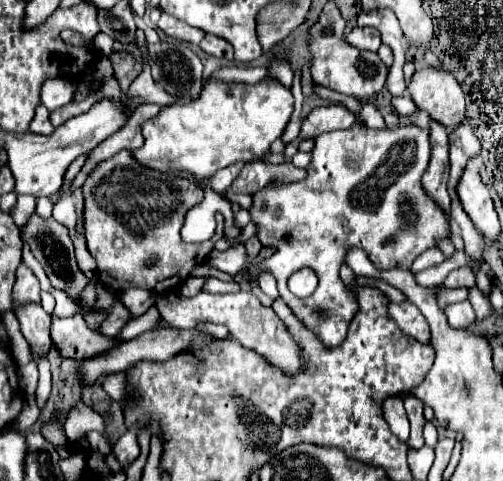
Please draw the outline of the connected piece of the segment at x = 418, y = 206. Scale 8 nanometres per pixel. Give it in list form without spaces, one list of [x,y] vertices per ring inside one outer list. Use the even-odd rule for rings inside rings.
[[[358,123],[358,127],[352,125],[346,131],[330,131],[316,137],[312,163],[306,167],[308,177],[304,181],[286,183],[286,185],[272,181],[270,185],[266,185],[264,193],[252,195],[252,207],[248,211],[258,227],[256,235],[264,247],[276,247],[276,253],[260,267],[254,267],[252,273],[256,275],[260,269],[272,271],[272,275],[278,281],[280,297],[286,301],[286,305],[294,311],[294,315],[302,323],[306,323],[312,331],[318,333],[324,345],[336,347],[338,343],[344,341],[348,323],[358,309],[354,293],[346,289],[346,285],[338,275],[338,269],[344,263],[344,255],[348,247],[362,247],[368,253],[374,267],[378,269],[392,269],[392,267],[410,269],[412,261],[422,251],[436,245],[436,237],[444,237],[450,233],[450,225],[444,211],[434,201],[430,201],[422,191],[421,179],[429,161],[429,131],[426,129],[420,129],[416,125],[400,125],[396,129],[386,127],[376,131]],[[312,175],[322,175],[322,181],[312,181]],[[398,177],[402,177],[402,205],[398,205],[398,197],[394,195],[392,189]],[[302,267],[310,267],[318,275],[318,289],[306,299],[296,297],[286,287],[288,277],[300,271]]]

